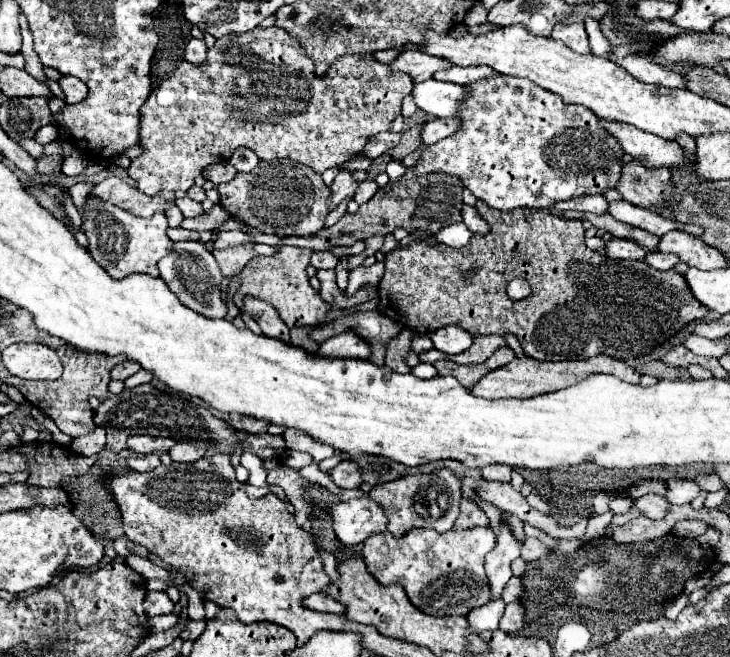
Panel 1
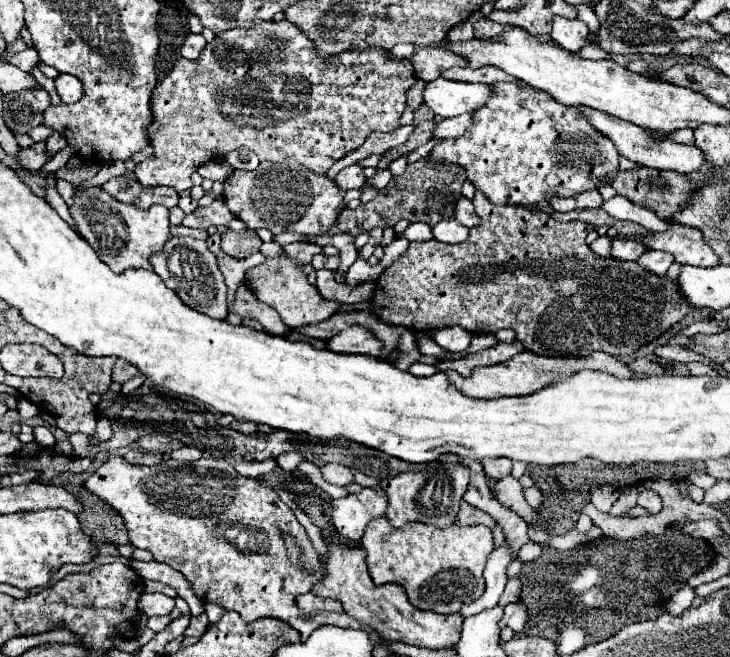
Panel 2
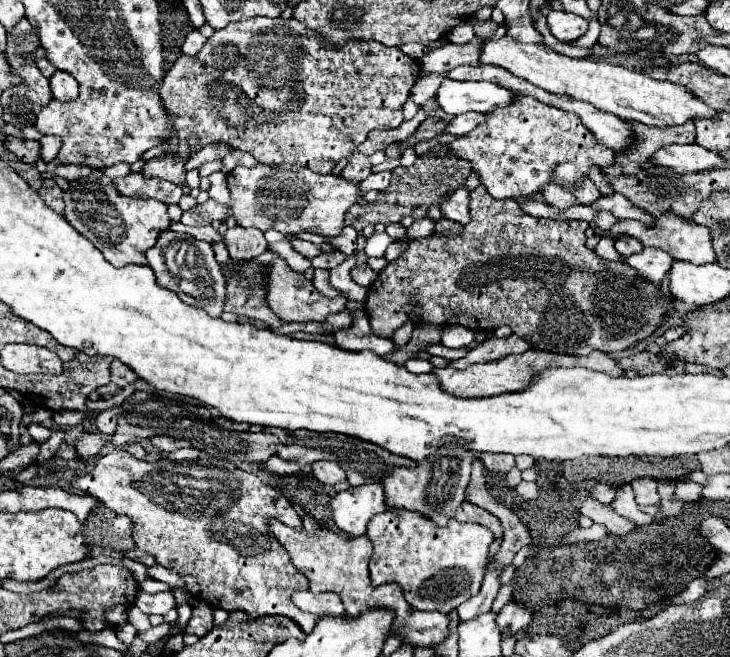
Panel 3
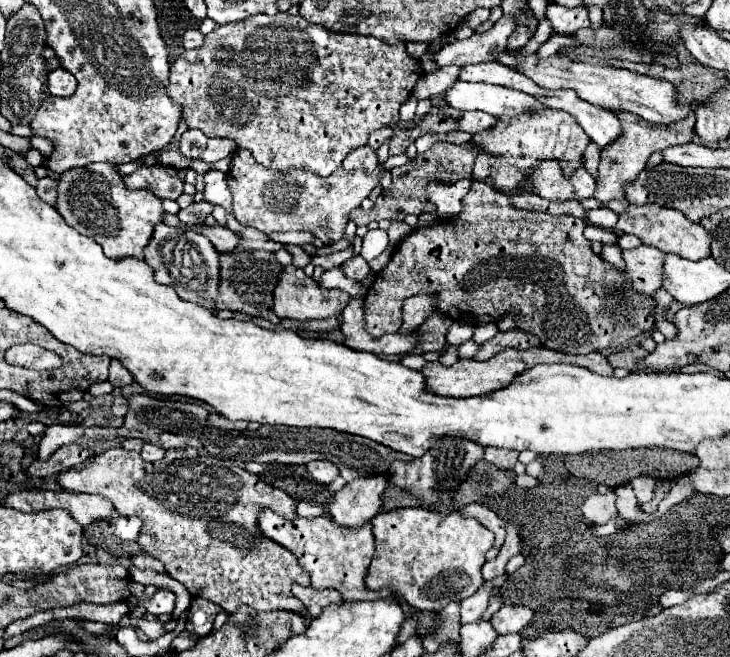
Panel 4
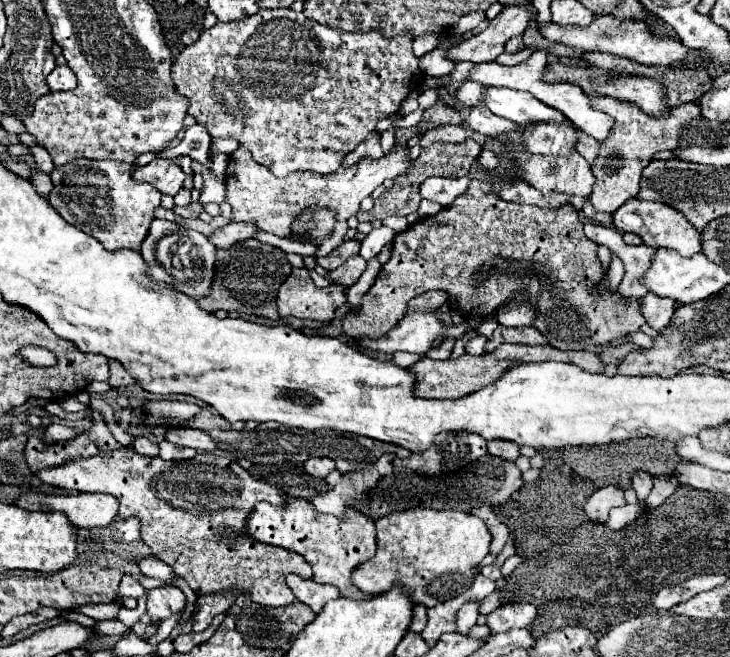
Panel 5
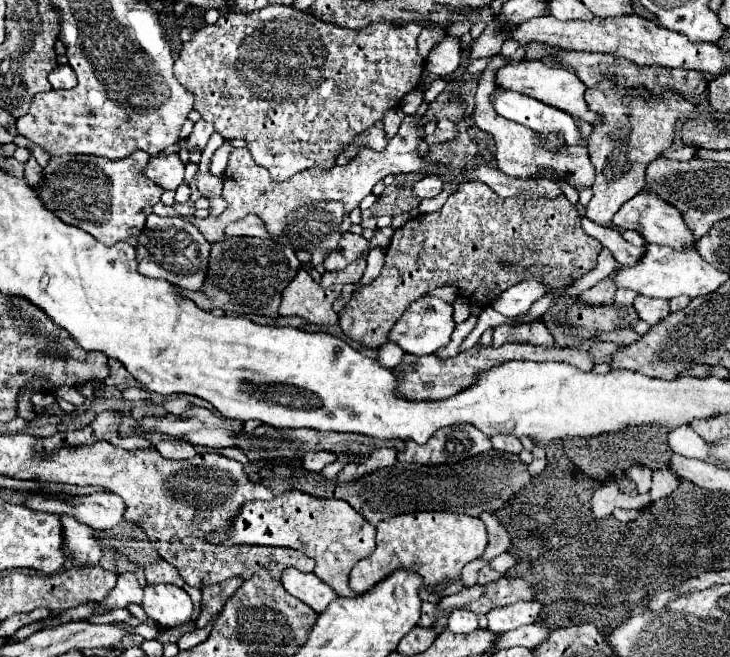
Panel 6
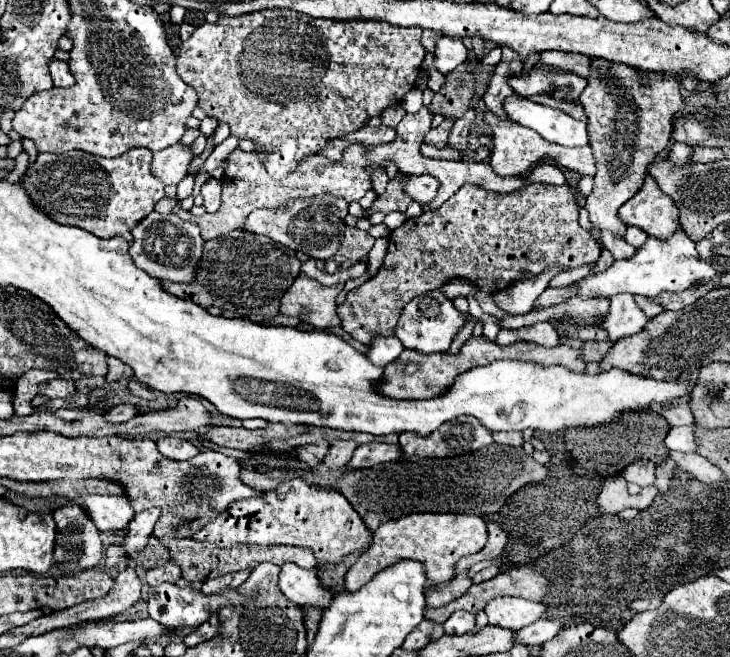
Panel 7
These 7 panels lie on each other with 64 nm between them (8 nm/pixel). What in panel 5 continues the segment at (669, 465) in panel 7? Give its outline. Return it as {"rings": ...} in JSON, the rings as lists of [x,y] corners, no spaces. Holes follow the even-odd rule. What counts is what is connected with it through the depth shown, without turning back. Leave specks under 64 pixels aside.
{"rings":[[[656,476],[653,478],[653,488],[650,496],[646,498],[646,506],[648,508],[656,508],[660,506],[668,496],[672,496],[676,492],[676,488],[680,486],[678,480],[674,476]]]}

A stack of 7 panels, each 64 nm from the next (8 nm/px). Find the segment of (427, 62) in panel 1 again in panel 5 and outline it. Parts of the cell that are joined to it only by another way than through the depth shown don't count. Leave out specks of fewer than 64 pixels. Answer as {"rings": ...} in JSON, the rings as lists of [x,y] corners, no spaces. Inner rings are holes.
{"rings":[[[530,2],[526,4],[514,4],[504,6],[504,10],[490,20],[488,28],[484,28],[480,34],[472,36],[470,40],[464,40],[462,44],[454,46],[448,52],[448,58],[456,62],[492,62],[498,54],[504,52],[504,44],[512,38],[522,34],[530,24]]]}

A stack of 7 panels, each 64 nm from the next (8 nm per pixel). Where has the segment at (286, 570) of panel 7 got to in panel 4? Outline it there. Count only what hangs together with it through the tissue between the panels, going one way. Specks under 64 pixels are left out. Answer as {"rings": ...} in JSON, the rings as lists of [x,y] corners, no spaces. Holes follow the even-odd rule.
{"rings":[[[292,584],[292,594],[304,604],[304,608],[310,612],[312,618],[320,616],[320,612],[328,604],[342,600],[342,596],[336,590],[316,590],[312,586],[300,586],[300,584]]]}

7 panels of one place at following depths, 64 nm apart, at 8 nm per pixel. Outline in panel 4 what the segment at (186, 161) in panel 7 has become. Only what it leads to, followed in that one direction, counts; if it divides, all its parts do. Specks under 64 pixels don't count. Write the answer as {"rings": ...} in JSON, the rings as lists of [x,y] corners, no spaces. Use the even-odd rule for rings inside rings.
{"rings":[[[152,164],[152,166],[142,166],[136,172],[124,176],[124,182],[128,184],[128,188],[148,188],[152,190],[158,198],[170,198],[176,200],[182,194],[182,186],[184,180],[178,174],[170,174],[168,168],[160,166],[160,164]]]}

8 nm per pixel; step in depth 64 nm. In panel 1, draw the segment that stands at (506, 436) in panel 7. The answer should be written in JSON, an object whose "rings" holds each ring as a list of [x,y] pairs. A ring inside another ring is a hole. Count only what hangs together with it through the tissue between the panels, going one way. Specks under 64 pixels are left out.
{"rings":[[[488,464],[482,468],[484,480],[498,480],[498,482],[508,482],[510,480],[512,468],[506,464]]]}

